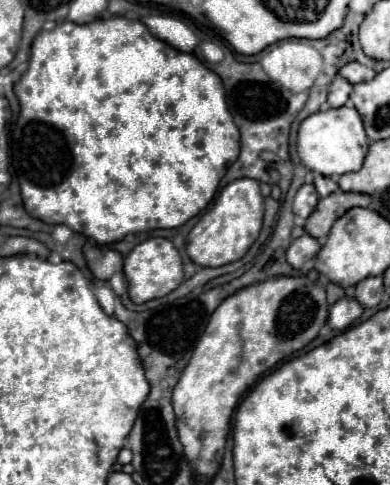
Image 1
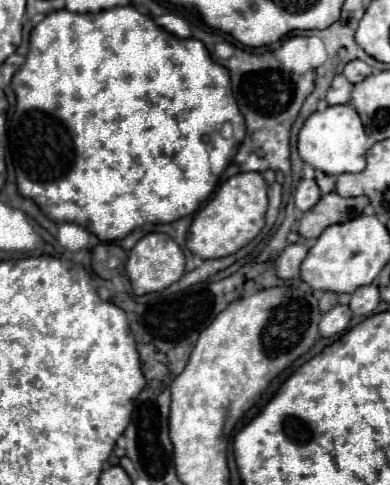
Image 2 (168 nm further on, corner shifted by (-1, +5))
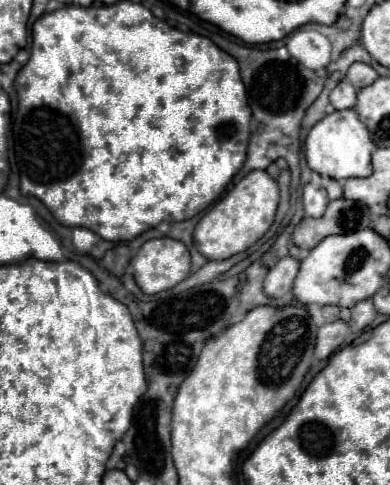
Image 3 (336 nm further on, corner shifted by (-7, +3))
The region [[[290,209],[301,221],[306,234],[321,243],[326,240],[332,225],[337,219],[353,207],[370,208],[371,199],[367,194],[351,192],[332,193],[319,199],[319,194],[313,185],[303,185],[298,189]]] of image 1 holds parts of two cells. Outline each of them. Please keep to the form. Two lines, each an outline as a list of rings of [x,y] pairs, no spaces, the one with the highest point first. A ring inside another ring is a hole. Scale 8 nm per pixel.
[[[303,185],[301,189],[298,189],[297,194],[294,197],[294,201],[290,209],[294,216],[301,221],[306,221],[307,217],[311,215],[311,212],[315,210],[317,202],[319,202],[319,194],[313,185]]]
[[[343,191],[332,193],[328,197],[319,199],[315,210],[302,223],[304,231],[323,243],[337,219],[353,207],[370,208],[370,203],[371,199],[367,194]]]

